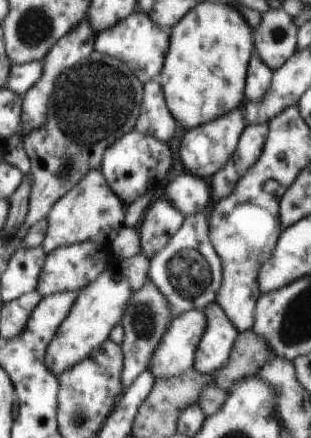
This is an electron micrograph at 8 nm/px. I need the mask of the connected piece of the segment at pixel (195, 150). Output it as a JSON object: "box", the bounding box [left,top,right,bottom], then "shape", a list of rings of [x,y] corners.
{"box":[181,108,246,178],"shape":[[[242,108],[232,110],[226,115],[208,122],[205,125],[188,130],[181,138],[181,160],[185,164],[185,168],[199,178],[211,178],[217,170],[225,167],[227,162],[234,156],[240,136],[246,129]]]}

